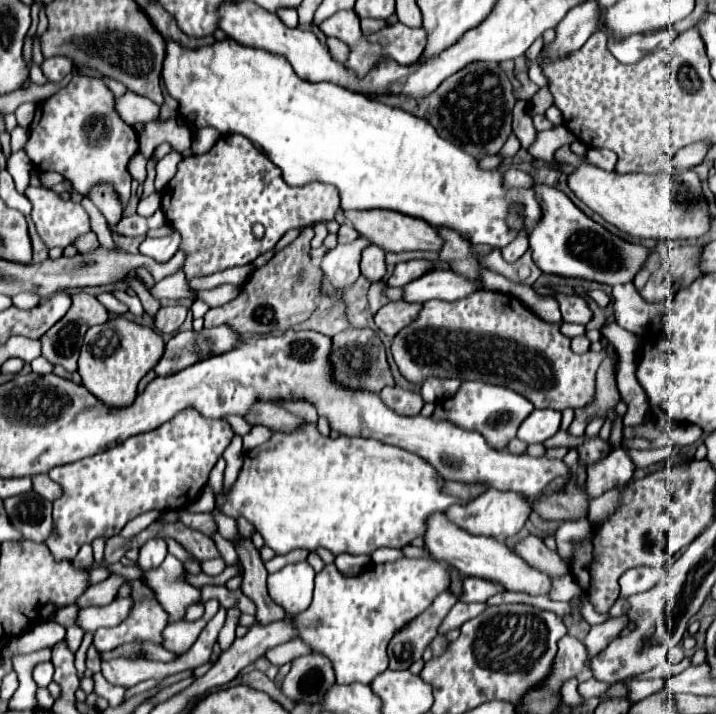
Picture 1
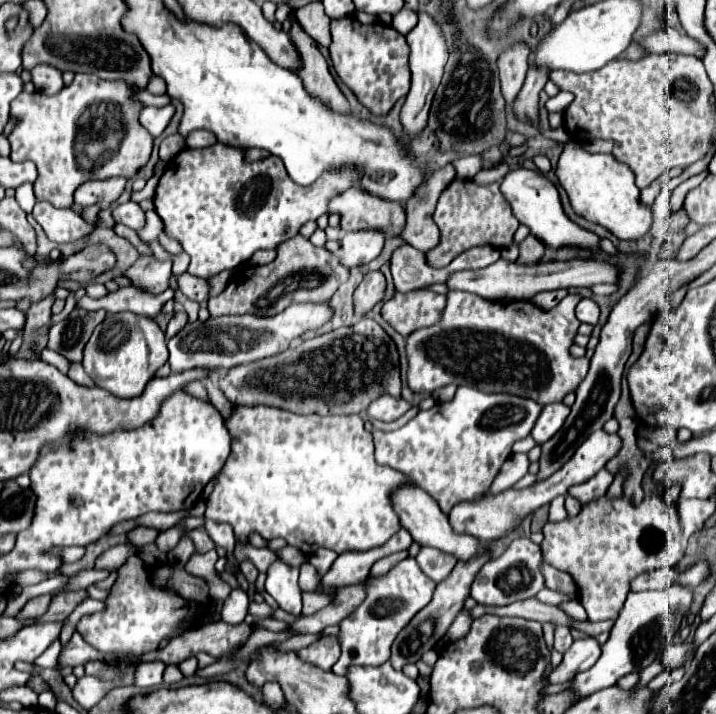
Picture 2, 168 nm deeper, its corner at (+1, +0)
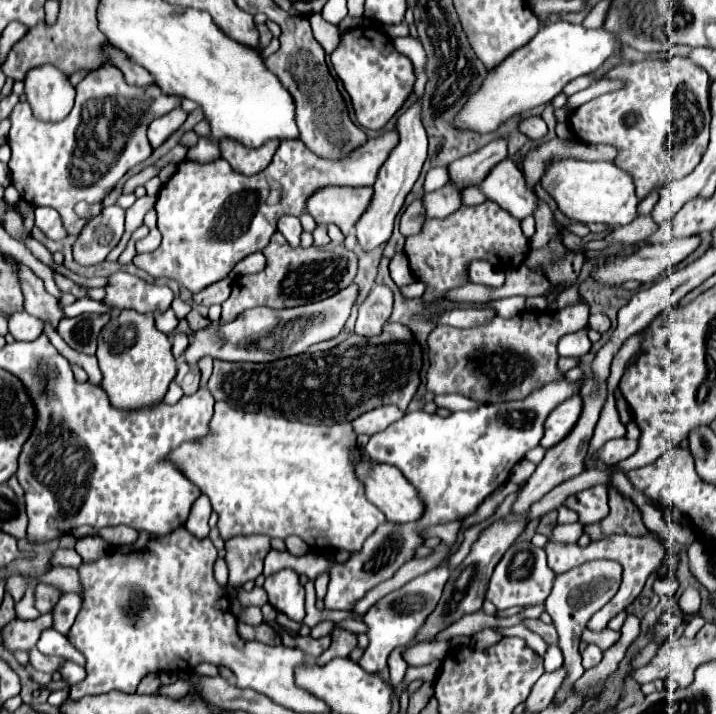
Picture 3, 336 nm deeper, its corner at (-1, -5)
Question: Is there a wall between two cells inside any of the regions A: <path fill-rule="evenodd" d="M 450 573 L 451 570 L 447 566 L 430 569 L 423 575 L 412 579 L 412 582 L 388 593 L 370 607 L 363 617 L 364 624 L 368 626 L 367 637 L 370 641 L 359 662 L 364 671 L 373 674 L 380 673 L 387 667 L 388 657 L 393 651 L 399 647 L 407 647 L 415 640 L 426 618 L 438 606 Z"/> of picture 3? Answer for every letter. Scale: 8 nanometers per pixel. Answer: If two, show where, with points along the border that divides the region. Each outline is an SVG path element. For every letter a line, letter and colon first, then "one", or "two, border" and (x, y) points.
A: one

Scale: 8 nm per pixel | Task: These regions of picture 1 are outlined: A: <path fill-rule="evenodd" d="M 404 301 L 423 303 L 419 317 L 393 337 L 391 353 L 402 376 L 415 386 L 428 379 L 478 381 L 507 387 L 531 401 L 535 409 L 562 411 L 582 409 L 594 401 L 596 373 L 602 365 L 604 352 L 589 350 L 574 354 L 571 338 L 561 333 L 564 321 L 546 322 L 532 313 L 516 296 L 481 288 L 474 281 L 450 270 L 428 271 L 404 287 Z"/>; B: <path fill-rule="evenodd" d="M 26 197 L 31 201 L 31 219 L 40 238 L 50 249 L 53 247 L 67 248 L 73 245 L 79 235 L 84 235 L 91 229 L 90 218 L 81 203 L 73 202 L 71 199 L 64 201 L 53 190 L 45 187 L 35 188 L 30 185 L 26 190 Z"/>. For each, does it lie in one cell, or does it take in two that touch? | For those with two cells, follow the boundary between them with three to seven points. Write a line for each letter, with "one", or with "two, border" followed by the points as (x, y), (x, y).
A: two, border (480, 288), (459, 299), (446, 301), (433, 298), (423, 303)
B: one

